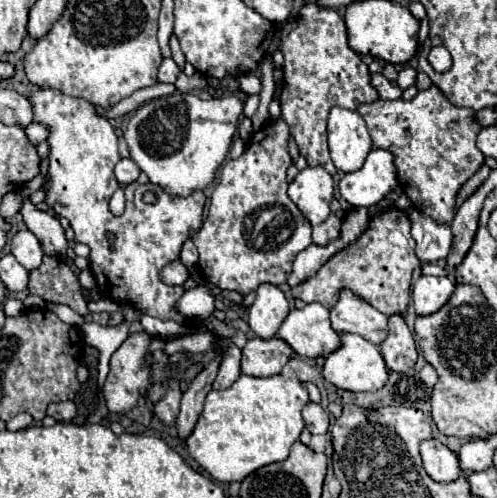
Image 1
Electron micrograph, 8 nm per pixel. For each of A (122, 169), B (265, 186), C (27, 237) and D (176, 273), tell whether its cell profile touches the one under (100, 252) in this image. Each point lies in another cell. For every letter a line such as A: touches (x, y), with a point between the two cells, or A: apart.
A: touches (114, 172)
B: touches (199, 228)
C: apart
D: touches (163, 280)

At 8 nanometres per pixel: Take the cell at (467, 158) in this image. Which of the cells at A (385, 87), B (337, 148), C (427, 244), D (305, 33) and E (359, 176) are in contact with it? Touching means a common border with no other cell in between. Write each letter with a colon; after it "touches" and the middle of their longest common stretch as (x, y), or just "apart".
A: touches (390, 100)
B: touches (366, 126)
C: touches (431, 217)
D: touches (367, 102)
E: touches (392, 160)

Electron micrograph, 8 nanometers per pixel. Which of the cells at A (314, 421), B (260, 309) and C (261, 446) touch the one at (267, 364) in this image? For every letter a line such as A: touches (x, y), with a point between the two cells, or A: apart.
A: apart
B: touches (265, 339)
C: touches (259, 376)

